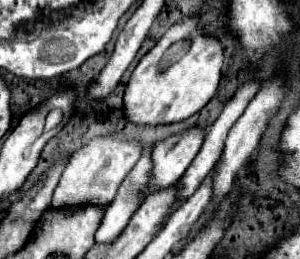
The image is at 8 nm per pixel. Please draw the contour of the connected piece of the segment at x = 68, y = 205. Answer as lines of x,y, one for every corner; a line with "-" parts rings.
115,137
89,141
81,151
77,151
69,159
69,163
61,175
61,181
53,193
49,211
51,213
73,213
87,205
107,211
109,205
113,203
121,183
125,181
129,171
135,167
139,157
141,157
141,143
137,143
137,141
117,141

